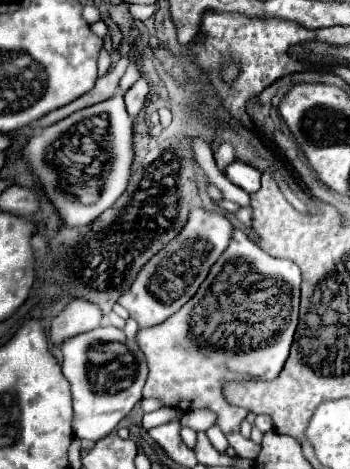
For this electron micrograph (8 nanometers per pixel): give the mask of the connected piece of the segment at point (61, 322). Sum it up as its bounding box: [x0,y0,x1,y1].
[51,298,101,344]

